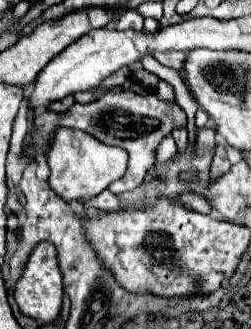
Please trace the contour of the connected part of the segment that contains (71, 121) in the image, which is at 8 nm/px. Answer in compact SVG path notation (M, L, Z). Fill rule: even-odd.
M128 80L128 82L124 82L124 86L108 90L104 96L100 96L98 100L94 100L90 104L74 104L64 114L46 110L46 112L38 114L34 118L34 122L38 126L38 138L36 140L24 138L24 150L22 150L24 158L44 154L48 148L48 142L54 134L54 128L58 128L58 126L84 130L110 146L124 148L128 152L128 170L120 180L110 184L110 192L122 194L122 192L134 190L142 184L146 170L154 164L154 150L156 150L158 142L164 136L168 136L172 130L186 126L186 112L176 102L162 100L152 88L144 88L136 80ZM32 142L34 142L34 148L32 148Z

